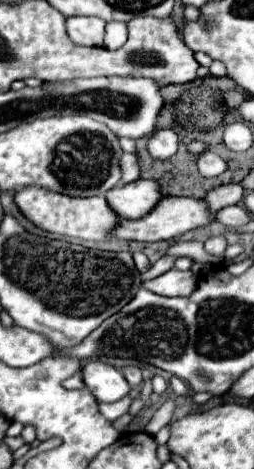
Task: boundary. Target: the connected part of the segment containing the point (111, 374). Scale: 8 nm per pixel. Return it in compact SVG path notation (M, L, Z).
M89 361L83 367L81 375L87 389L99 403L115 403L131 391L131 385L125 381L123 373L101 361Z

